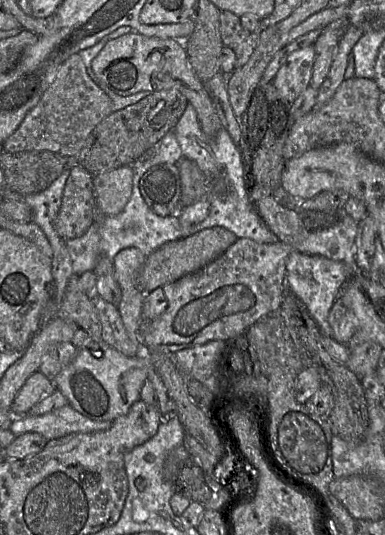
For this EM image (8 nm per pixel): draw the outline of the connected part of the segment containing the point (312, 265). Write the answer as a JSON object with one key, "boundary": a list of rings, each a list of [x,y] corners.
{"boundary":[[[291,251],[286,259],[286,287],[305,304],[322,335],[333,337],[328,315],[338,299],[341,287],[350,276],[350,270],[344,264],[337,264],[327,257],[319,258],[317,256],[320,255]]]}

